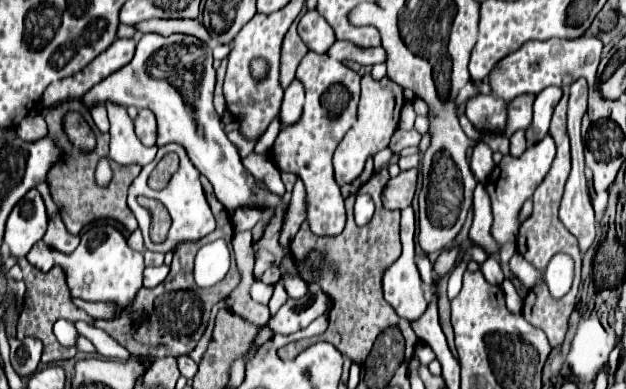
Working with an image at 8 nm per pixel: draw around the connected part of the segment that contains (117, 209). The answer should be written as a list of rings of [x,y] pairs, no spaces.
[[[108,133],[97,134],[97,144],[99,146],[95,146],[89,154],[85,154],[85,166],[79,166],[81,162],[77,160],[77,162],[73,162],[71,170],[67,170],[67,166],[55,166],[47,176],[53,200],[59,206],[63,222],[65,222],[65,226],[71,234],[79,234],[87,224],[91,224],[95,220],[101,220],[101,218],[109,218],[109,220],[119,222],[127,232],[137,230],[137,220],[135,220],[133,212],[127,206],[127,190],[129,190],[133,178],[141,172],[141,166],[133,164],[133,170],[129,170],[129,168],[109,160],[111,170],[113,170],[111,184],[109,186],[95,186],[95,166],[101,158],[109,156],[109,140],[110,135]]]

